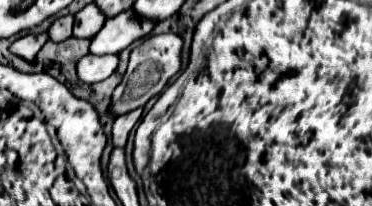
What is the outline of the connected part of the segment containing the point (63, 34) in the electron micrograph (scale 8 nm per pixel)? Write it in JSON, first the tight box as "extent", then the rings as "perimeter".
{"extent":[47,16,73,42],"perimeter":[[[63,16],[63,18],[57,18],[55,22],[51,22],[47,34],[49,34],[49,40],[53,42],[61,42],[61,40],[67,40],[71,36],[71,28],[73,28],[73,16]]]}

